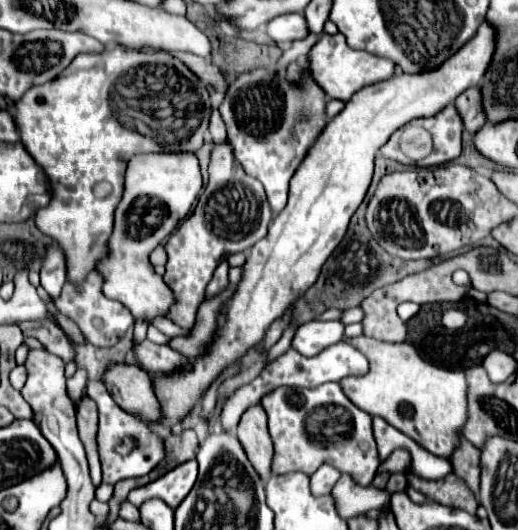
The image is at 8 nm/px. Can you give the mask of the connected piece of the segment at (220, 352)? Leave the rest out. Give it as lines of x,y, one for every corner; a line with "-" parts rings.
484,21
474,41
468,41
454,53
442,69
416,75
402,73
394,75
390,81
360,89
326,125
290,181
288,205
272,219
268,235
250,249
242,267
242,281
238,283
232,301
228,301
222,311
226,321
218,323
218,337
210,347
210,355
192,359
194,373
190,373
190,377
154,377
156,397
164,411
164,417
158,423
162,429
172,431
192,405
198,403
208,385
240,355
254,347
264,337
268,325
282,317
288,305
318,279
322,265
342,241
350,217
368,191
374,173
374,155
388,137
414,117
434,115
460,93
476,87
490,63
490,53
494,53
494,33
490,33
490,25

